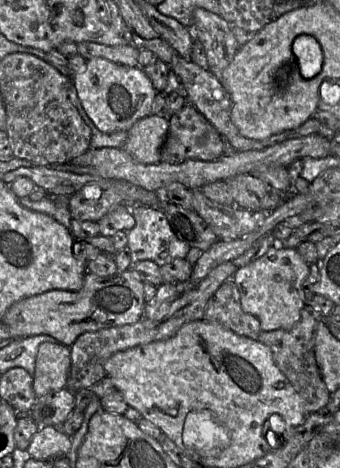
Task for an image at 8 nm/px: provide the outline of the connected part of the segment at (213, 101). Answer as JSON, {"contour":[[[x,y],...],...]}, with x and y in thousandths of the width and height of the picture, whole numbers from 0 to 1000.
{"contour":[[[515,118],[500,137],[500,150],[518,160],[547,207],[547,218],[568,224],[641,280],[676,312],[697,323],[768,323],[850,297],[912,288],[938,288],[947,263],[918,250],[882,271],[803,288],[779,299],[744,299],[712,291],[679,259],[682,218],[641,169],[615,152],[562,130],[547,130],[529,118]]]}

